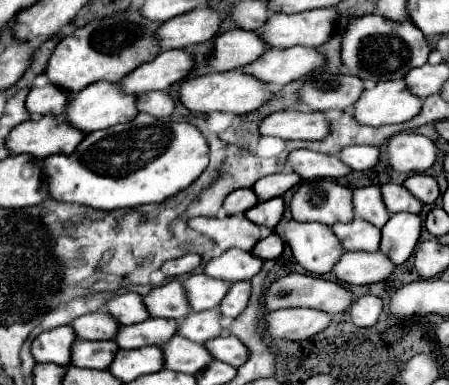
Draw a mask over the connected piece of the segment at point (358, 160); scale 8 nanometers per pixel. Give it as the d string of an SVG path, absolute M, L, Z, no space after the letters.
M353 145L345 147L345 151L339 153L339 159L353 171L367 171L379 163L379 149L369 145Z

